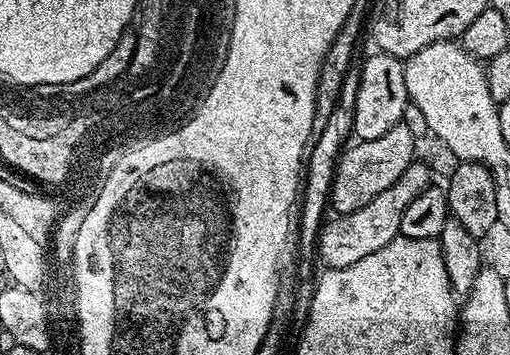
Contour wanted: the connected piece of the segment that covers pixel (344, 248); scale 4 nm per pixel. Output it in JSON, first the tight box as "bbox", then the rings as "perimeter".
{"bbox":[318,159,431,269],"perimeter":[[[416,159],[408,167],[408,171],[404,171],[404,175],[396,179],[392,187],[380,191],[380,195],[372,199],[372,203],[360,207],[360,211],[331,216],[318,234],[318,257],[321,264],[323,261],[326,269],[352,267],[352,263],[372,255],[372,251],[380,251],[384,243],[392,243],[392,239],[400,234],[400,219],[404,219],[404,207],[408,207],[412,199],[420,196],[431,181],[429,167]]]}

